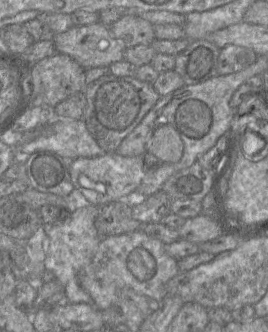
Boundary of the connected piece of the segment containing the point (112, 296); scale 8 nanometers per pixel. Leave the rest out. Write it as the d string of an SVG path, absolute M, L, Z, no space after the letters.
M139 229L126 234L102 237L95 256L78 272L77 280L99 310L117 305L119 292L124 287L130 287L153 303L160 303L166 297L168 282L180 272L177 261L167 254L163 242Z

